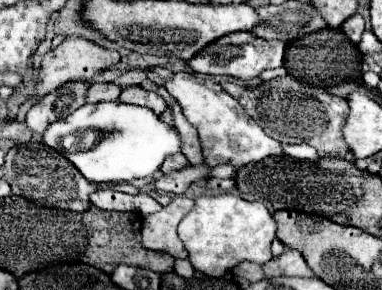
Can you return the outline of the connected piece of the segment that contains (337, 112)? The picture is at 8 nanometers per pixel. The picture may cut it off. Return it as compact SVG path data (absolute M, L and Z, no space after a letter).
M294 76L276 78L270 82L262 82L260 86L246 88L232 82L224 82L222 88L234 96L246 114L254 118L262 130L272 136L274 140L282 144L310 144L318 152L326 156L344 156L346 154L346 142L342 138L342 126L346 122L348 114L348 102L340 96L332 96L322 88L306 86L304 82L298 82Z

